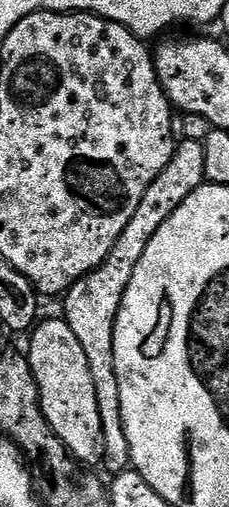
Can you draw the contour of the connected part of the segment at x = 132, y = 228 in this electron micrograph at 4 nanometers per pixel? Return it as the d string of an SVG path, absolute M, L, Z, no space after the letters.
M181 140L176 146L170 163L166 163L166 167L162 167L158 179L154 179L154 183L150 183L150 187L146 187L146 195L142 195L142 203L138 203L138 211L134 211L130 223L126 223L126 231L122 231L122 235L118 237L118 243L114 243L110 255L106 255L106 259L97 269L75 281L62 297L62 302L64 301L62 320L70 327L70 331L74 331L79 345L82 346L82 351L86 354L86 363L90 363L90 379L94 379L94 395L98 395L98 415L102 415L102 435L104 436L102 465L103 468L108 468L109 474L112 475L124 472L132 464L130 443L126 439L126 431L120 414L122 399L118 391L118 375L114 371L114 327L118 319L120 304L126 295L126 287L130 287L130 278L134 276L134 267L138 267L138 262L142 259L142 254L146 252L146 246L150 244L150 239L154 239L158 227L162 227L162 223L166 223L166 219L170 219L170 215L174 215L174 211L178 211L178 207L182 207L182 203L186 199L190 199L190 195L194 195L194 191L198 191L200 185L205 184L205 175L206 151L203 141Z

